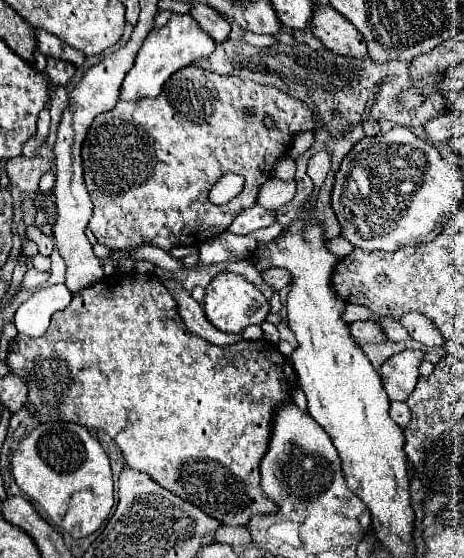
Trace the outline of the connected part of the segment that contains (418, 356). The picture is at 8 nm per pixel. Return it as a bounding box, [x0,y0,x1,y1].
[380,350,424,402]

